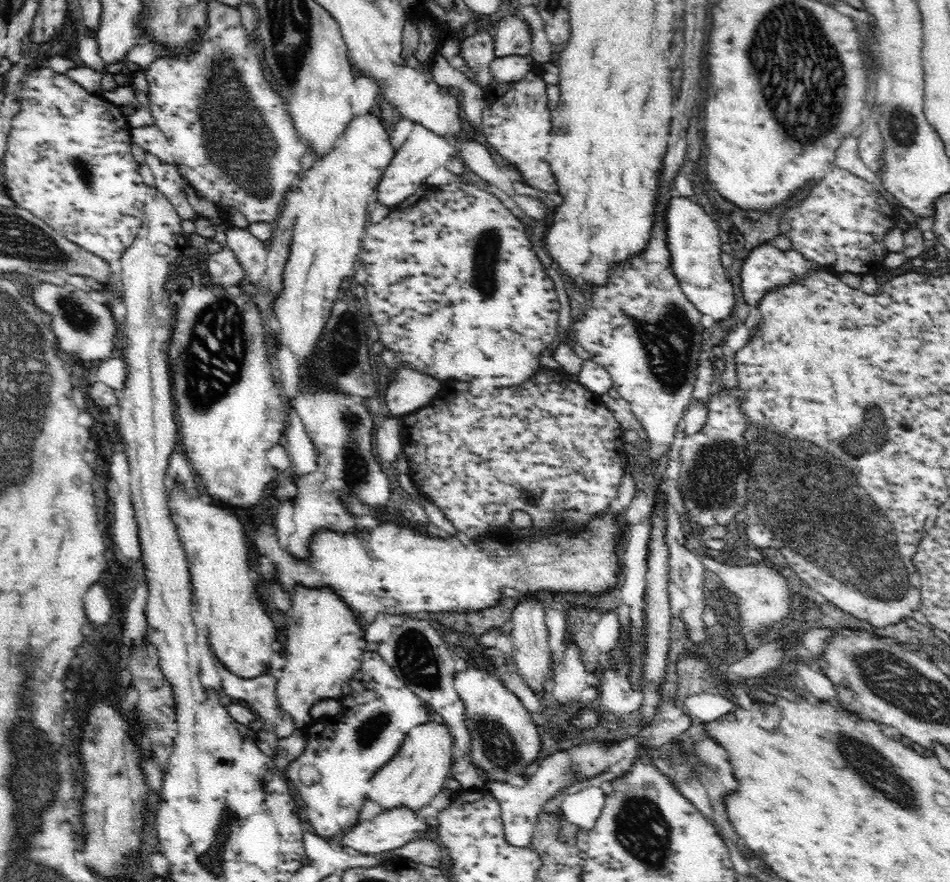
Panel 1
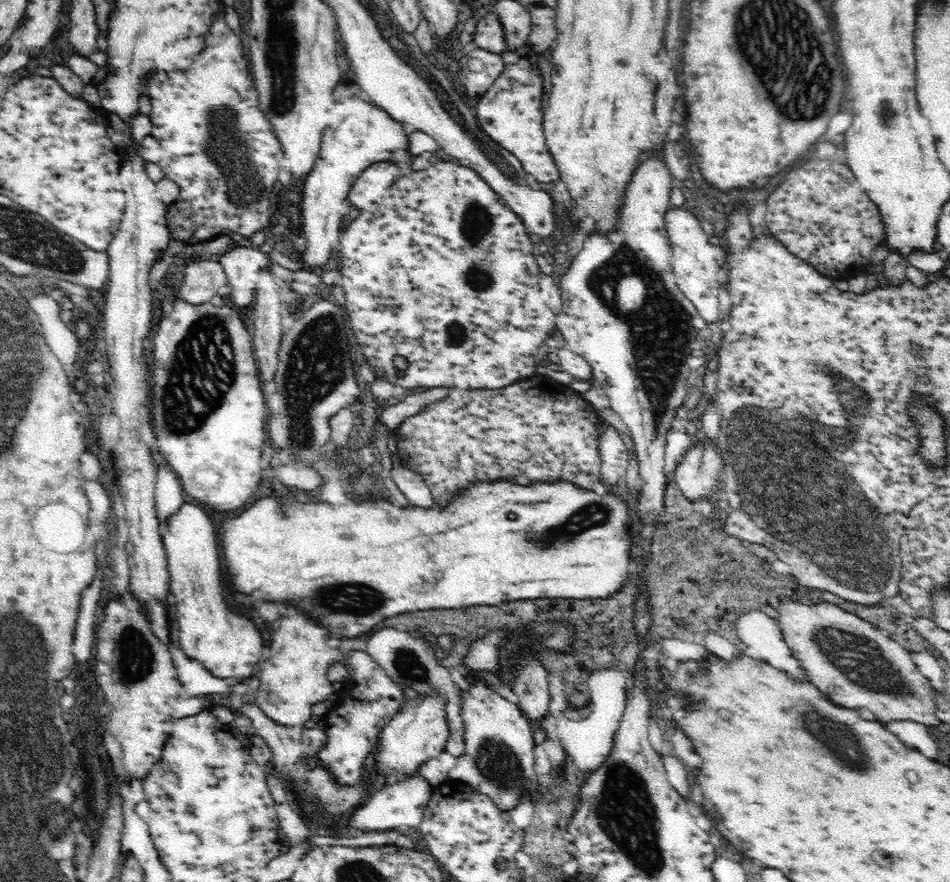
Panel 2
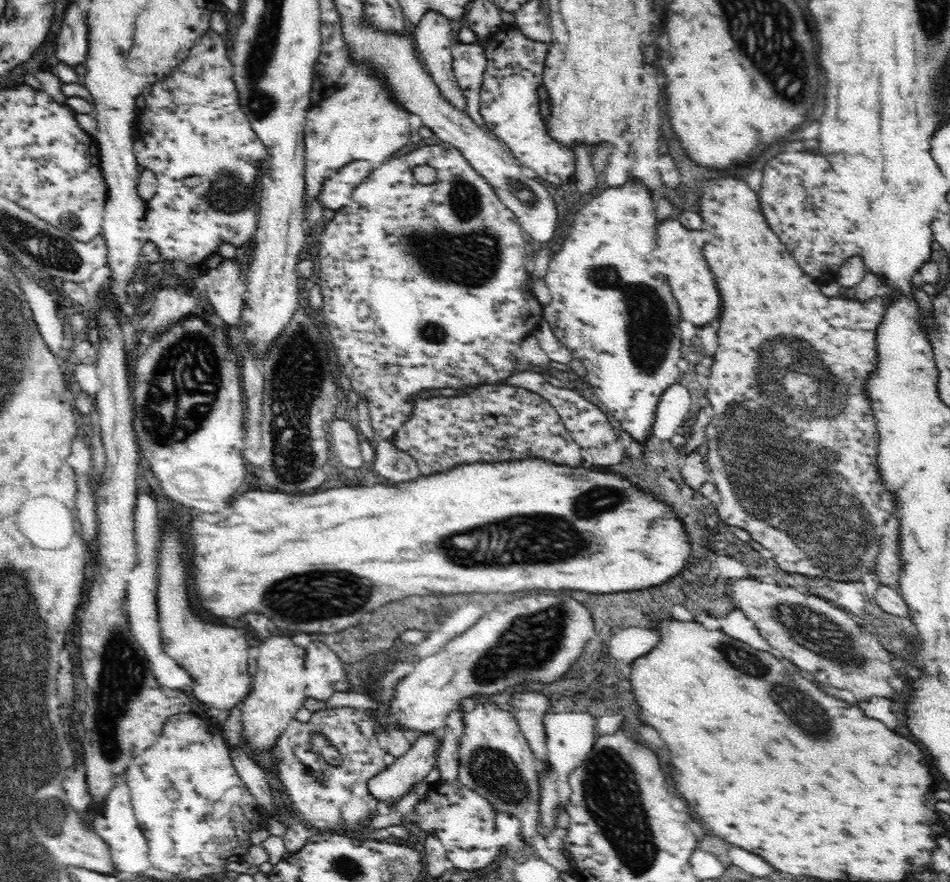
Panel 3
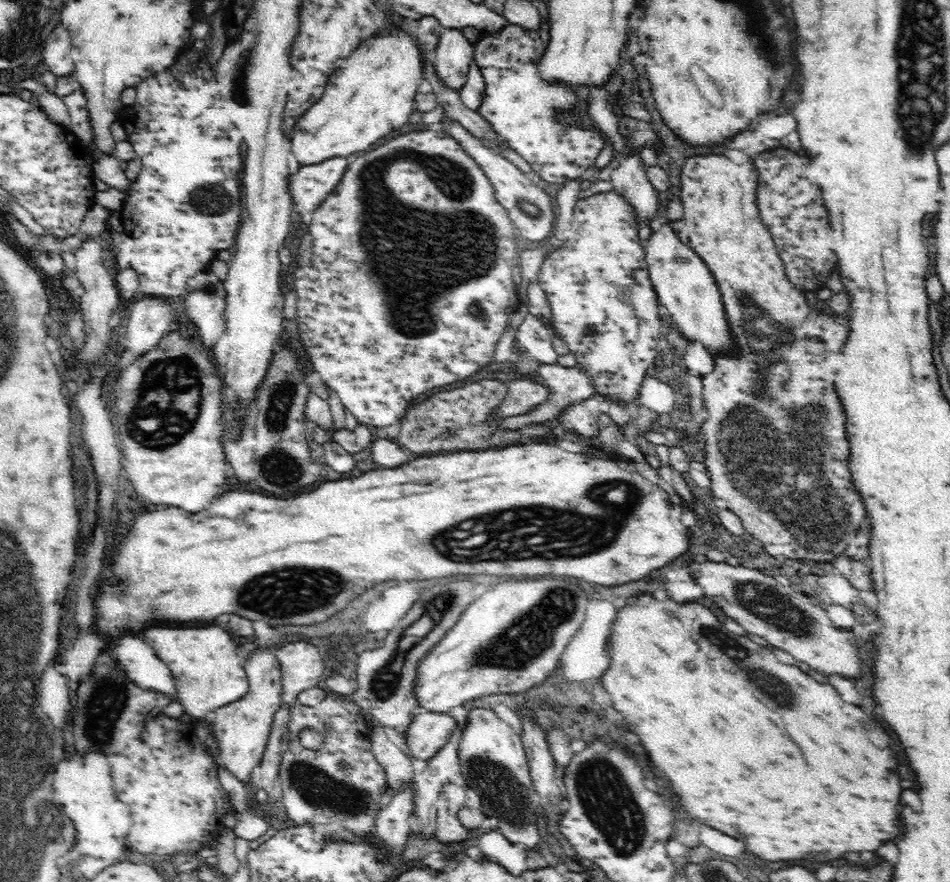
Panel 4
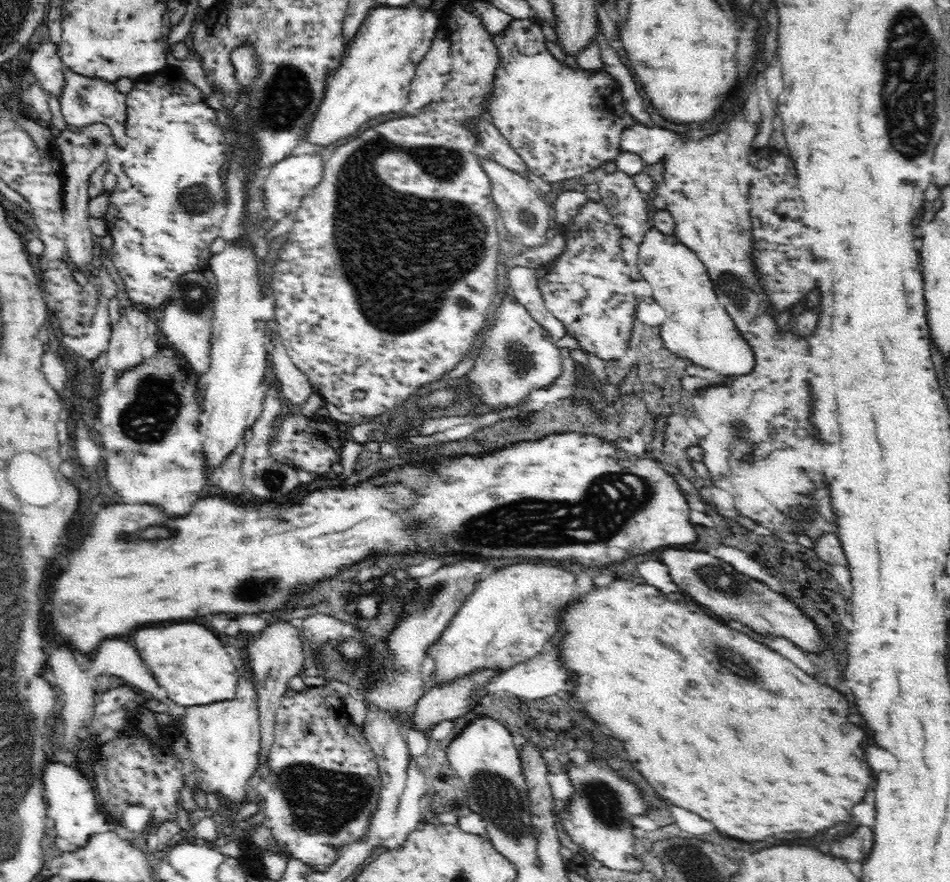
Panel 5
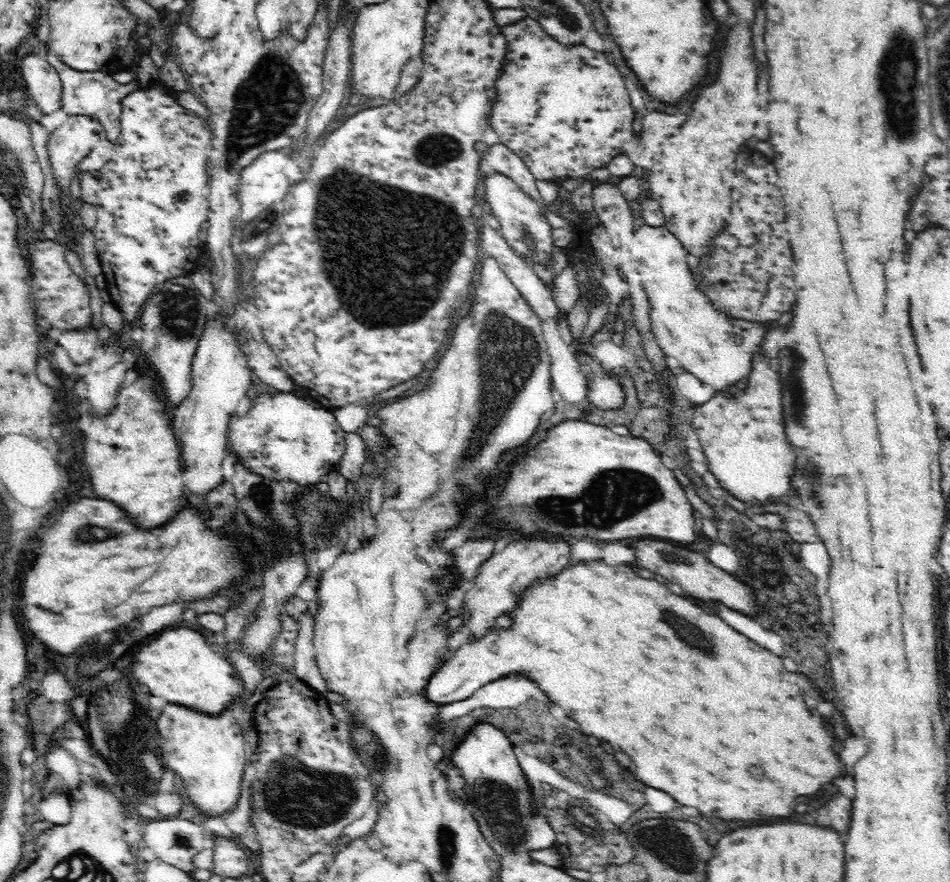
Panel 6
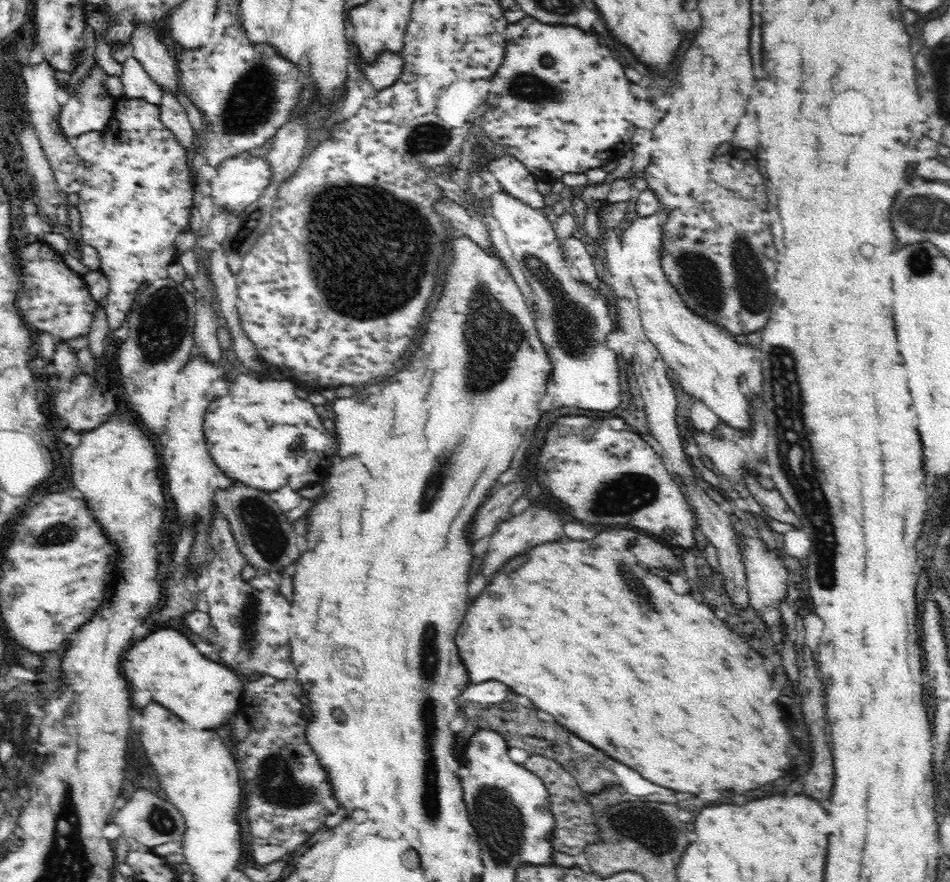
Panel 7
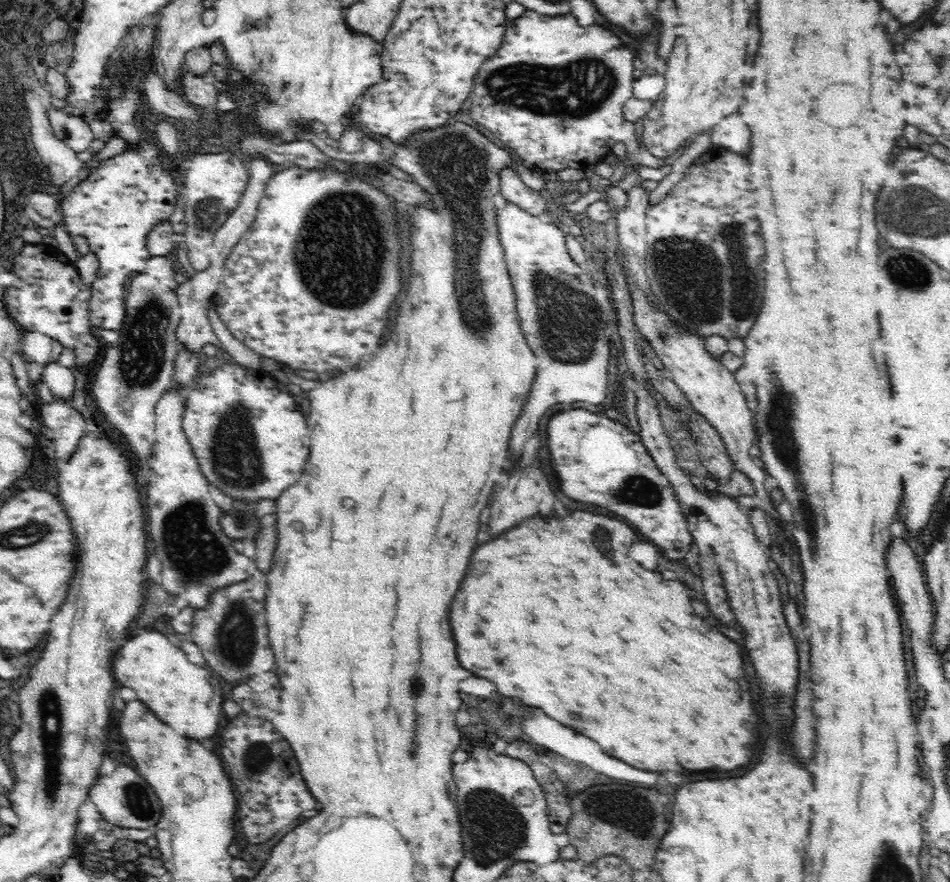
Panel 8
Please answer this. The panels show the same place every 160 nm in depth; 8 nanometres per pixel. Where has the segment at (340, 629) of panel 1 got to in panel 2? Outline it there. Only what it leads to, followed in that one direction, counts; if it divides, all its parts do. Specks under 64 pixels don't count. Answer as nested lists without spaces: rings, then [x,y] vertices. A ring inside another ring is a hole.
[[[288,608],[286,616],[279,618],[275,627],[270,642],[272,658],[262,662],[264,670],[259,678],[262,684],[254,694],[255,702],[278,724],[297,727],[314,715],[310,702],[324,701],[336,693],[327,672],[334,663],[348,666],[348,657],[339,648],[328,645],[332,633],[313,616],[296,616]]]

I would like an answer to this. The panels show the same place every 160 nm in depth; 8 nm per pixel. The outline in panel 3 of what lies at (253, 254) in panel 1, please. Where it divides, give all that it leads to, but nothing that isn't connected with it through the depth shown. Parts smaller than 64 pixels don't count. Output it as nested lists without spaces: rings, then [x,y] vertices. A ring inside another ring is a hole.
[[[236,258],[223,259],[216,267],[208,271],[206,278],[194,278],[193,282],[204,284],[210,306],[214,308],[216,316],[234,329],[240,322],[240,309],[243,303],[244,284],[243,266]]]

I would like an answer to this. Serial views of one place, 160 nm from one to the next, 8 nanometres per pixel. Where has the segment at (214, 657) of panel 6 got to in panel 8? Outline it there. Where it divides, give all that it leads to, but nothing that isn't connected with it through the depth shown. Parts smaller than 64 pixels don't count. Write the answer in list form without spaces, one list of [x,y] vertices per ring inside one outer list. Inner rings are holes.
[[[142,632],[130,642],[126,642],[114,655],[116,680],[136,690],[138,698],[168,726],[186,732],[194,740],[210,738],[216,734],[222,718],[222,678],[211,670],[192,666],[184,650],[174,646],[160,632]]]

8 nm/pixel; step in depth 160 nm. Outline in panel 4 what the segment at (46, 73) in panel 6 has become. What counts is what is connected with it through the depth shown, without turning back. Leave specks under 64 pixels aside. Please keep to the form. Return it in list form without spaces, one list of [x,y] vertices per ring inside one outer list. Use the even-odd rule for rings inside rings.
[[[58,23],[52,34],[48,36],[43,46],[44,62],[48,64],[50,73],[56,77],[71,75],[74,73],[72,60],[72,35],[68,28]]]

